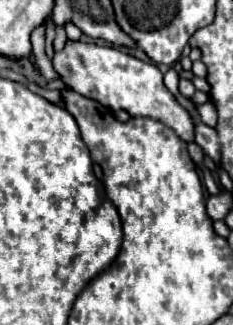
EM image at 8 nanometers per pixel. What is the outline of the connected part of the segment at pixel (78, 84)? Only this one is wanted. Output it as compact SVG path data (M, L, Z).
M69 41L61 51L55 51L53 69L59 73L61 81L79 95L99 101L101 105L119 111L129 111L131 117L151 117L165 125L169 125L177 137L185 143L193 141L193 119L191 115L177 103L177 99L169 93L163 83L163 73L155 63L145 63L133 55L117 51L113 47L101 47L97 43Z

